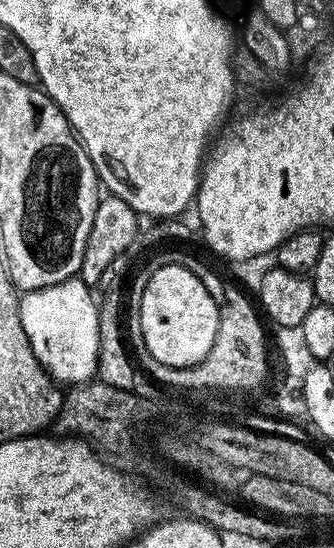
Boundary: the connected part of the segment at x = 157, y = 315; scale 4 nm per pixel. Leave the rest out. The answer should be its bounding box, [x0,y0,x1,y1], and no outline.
[138,264,219,368]

